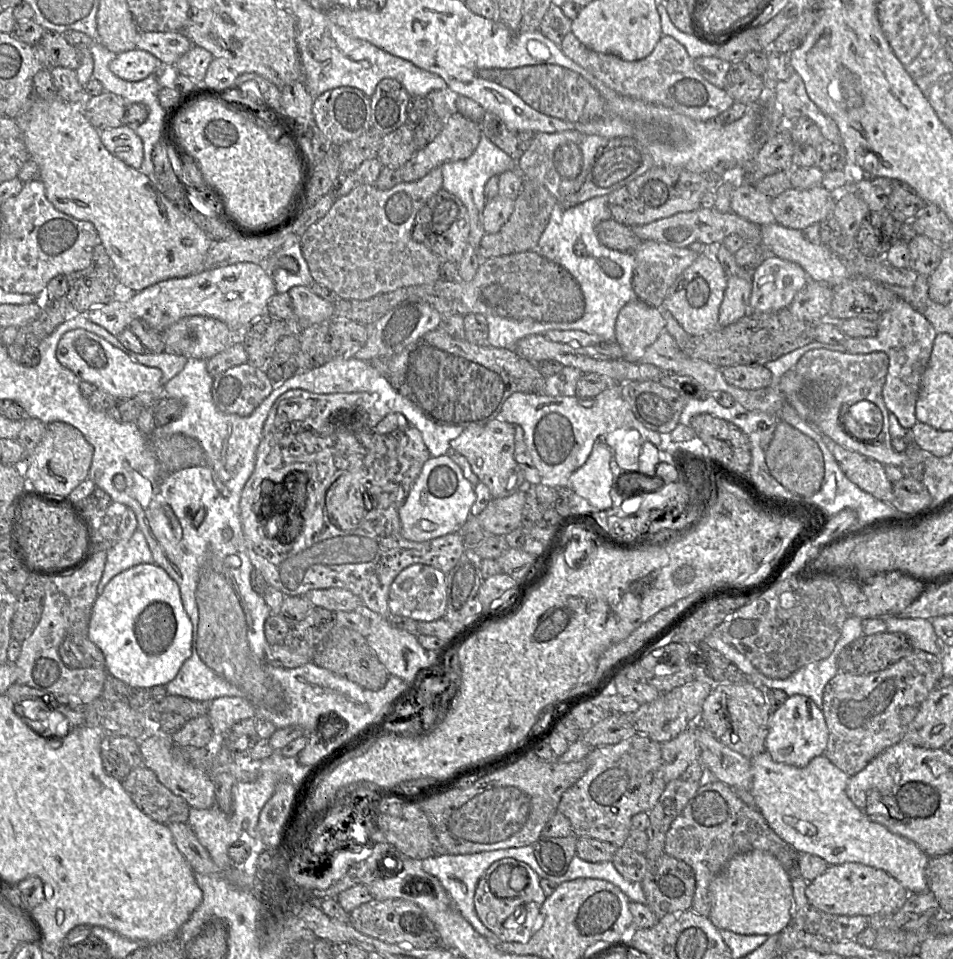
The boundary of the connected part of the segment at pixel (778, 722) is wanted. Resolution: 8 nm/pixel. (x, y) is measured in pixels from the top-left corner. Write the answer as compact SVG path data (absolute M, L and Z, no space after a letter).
M793 695L770 717L766 752L778 763L805 767L815 757L825 753L829 738L822 708L804 695Z

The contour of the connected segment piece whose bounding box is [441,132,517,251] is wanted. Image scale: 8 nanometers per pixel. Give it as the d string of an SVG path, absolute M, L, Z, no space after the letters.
M481 132L479 144L474 153L465 160L447 162L441 166L443 175L443 189L457 196L468 210L470 220L469 244L475 250L479 250L484 230L484 188L488 180L493 176L499 176L505 171L515 170L517 162L503 150L494 145Z

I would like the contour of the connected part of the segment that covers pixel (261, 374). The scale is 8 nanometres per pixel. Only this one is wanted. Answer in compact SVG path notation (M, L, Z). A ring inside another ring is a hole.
M244 363L214 377L212 398L221 412L249 416L272 390L263 368Z

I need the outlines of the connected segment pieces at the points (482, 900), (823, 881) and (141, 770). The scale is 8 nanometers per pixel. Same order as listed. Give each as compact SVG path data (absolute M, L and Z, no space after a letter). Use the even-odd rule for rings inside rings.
M503 858L493 862L480 877L474 894L474 907L480 921L502 942L526 943L542 923L541 907L546 895L540 887L539 876L524 862Z
M843 863L828 866L824 873L808 883L805 896L809 904L832 915L893 914L903 906L910 893L887 872L861 863Z
M145 766L133 768L122 786L137 807L158 823L187 823L189 804L165 787Z

